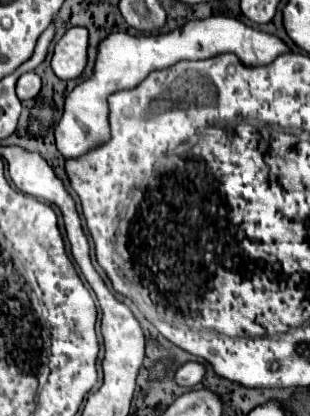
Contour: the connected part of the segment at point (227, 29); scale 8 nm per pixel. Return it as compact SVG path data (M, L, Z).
M208 16L202 20L190 20L182 28L166 34L132 36L126 32L112 32L98 44L98 54L94 62L94 72L90 78L80 82L64 102L64 114L54 128L56 148L64 158L76 158L92 150L96 144L104 142L108 134L108 104L106 98L116 90L130 90L138 86L152 70L172 66L180 60L202 60L216 54L232 52L246 66L270 64L280 54L288 52L288 46L266 32L254 30L240 20L228 16Z

